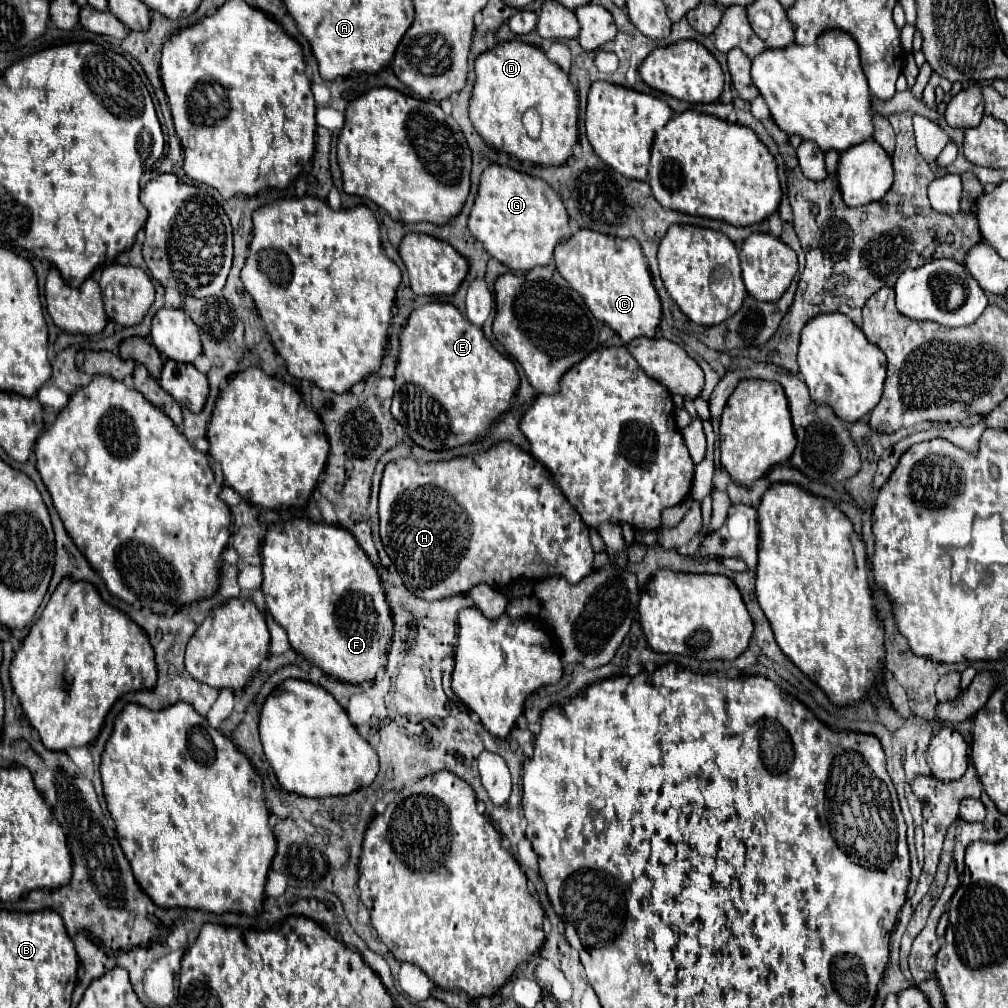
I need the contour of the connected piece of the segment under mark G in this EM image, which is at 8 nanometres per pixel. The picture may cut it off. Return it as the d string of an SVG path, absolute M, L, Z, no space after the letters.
M490 164L482 172L468 228L492 258L498 258L512 270L546 266L556 244L572 236L562 198L544 180L502 164Z

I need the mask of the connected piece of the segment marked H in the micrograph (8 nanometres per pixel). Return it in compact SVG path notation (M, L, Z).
M508 440L494 444L484 452L452 460L392 460L384 468L378 504L384 550L394 562L406 588L424 600L466 594L480 582L504 590L506 584L518 578L538 582L542 578L562 576L570 584L578 584L592 572L594 550L590 546L588 526L568 504L554 476L530 452Z

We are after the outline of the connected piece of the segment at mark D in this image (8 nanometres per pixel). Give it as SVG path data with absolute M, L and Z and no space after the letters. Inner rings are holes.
M512 40L512 42L500 42L492 50L482 52L476 62L476 82L470 98L470 120L474 130L494 148L532 164L540 166L560 166L572 156L572 146L578 142L578 96L576 88L568 80L568 74L562 72L562 68L546 58L546 54L532 44ZM534 108L542 118L542 134L540 138L530 138L522 126L522 114Z

